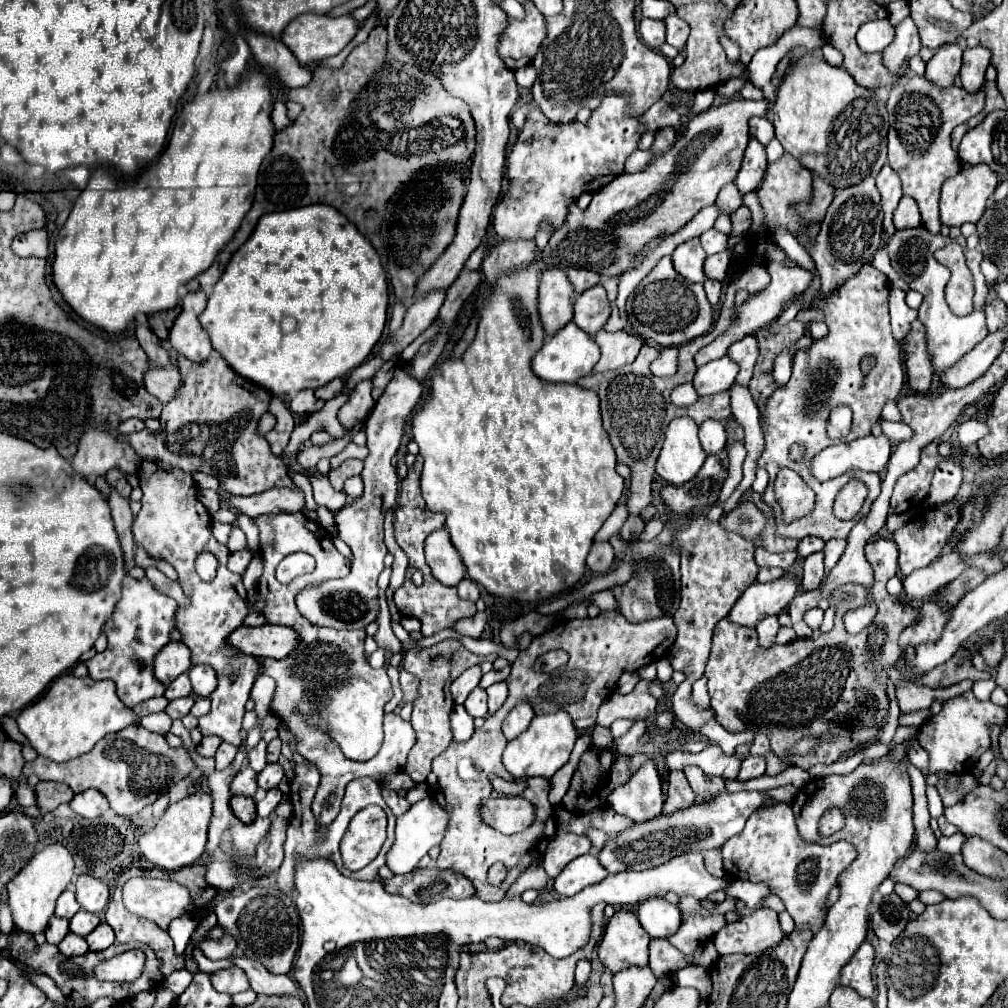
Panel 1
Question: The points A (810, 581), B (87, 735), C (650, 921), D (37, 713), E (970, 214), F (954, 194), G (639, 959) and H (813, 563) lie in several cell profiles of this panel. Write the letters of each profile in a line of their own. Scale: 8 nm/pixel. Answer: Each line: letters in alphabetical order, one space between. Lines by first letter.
A H
B D
C
E F
G

